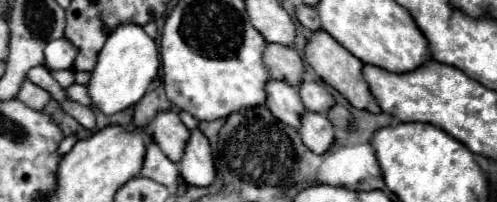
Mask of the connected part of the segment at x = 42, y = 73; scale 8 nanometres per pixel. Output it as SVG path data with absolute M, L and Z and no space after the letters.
M38 65L38 67L32 67L30 71L28 71L28 79L32 81L32 83L36 83L38 87L42 87L42 89L46 89L56 101L64 101L66 99L66 95L64 95L64 89L52 79L52 75L50 75L50 71L46 69L46 67L42 67L42 65Z

